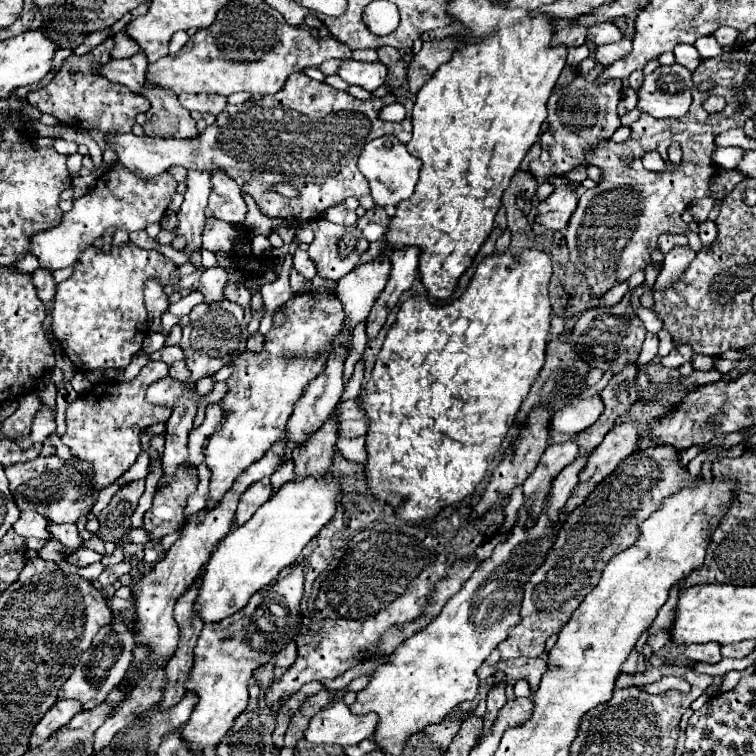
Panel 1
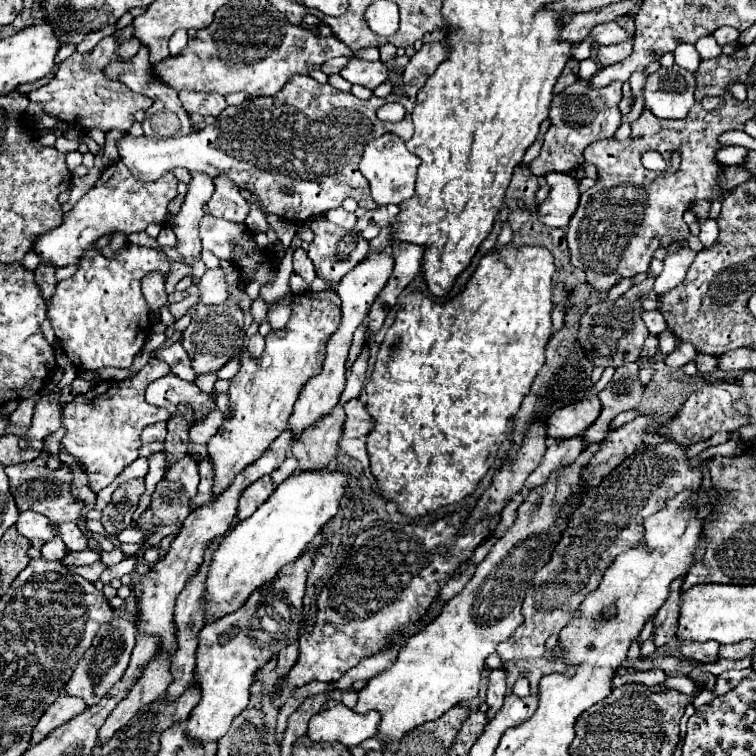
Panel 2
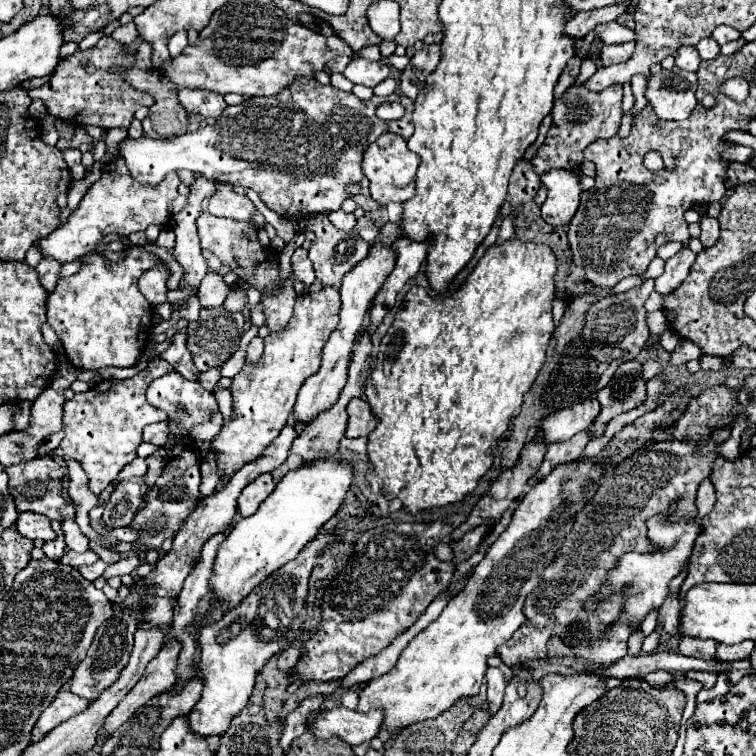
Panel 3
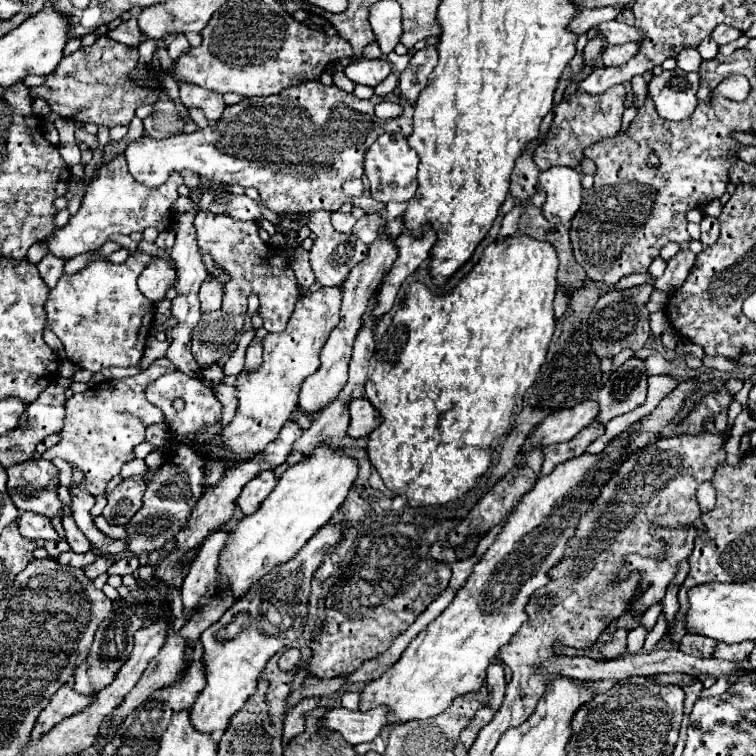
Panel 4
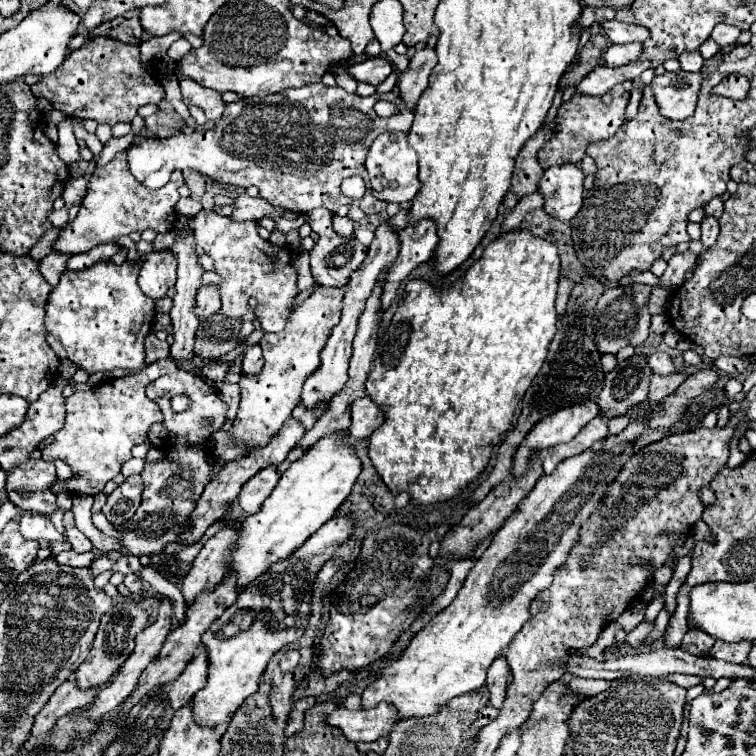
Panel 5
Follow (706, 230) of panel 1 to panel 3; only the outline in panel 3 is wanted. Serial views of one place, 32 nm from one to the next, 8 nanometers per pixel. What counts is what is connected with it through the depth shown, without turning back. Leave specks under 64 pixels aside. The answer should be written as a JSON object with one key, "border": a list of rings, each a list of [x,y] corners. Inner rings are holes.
{"border":[[[704,216],[700,220],[700,228],[702,228],[700,242],[704,246],[714,246],[716,240],[718,240],[718,220],[716,218],[710,218],[710,216]]]}

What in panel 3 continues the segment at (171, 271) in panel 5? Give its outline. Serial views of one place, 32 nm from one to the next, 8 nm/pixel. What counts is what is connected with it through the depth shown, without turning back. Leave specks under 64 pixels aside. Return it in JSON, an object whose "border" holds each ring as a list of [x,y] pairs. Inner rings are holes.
{"border":[[[152,268],[152,272],[144,272],[144,276],[140,278],[140,292],[154,308],[166,302],[168,278],[170,278],[170,272],[166,268]]]}

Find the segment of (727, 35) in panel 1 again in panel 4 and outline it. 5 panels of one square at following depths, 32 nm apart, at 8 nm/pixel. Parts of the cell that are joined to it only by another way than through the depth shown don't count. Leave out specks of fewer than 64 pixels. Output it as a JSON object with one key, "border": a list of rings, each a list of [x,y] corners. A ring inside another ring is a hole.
{"border":[[[720,24],[720,26],[714,28],[712,38],[722,46],[722,44],[728,44],[728,42],[736,40],[740,34],[742,34],[740,30],[736,30],[736,28],[732,28],[732,26],[726,26],[726,24]]]}

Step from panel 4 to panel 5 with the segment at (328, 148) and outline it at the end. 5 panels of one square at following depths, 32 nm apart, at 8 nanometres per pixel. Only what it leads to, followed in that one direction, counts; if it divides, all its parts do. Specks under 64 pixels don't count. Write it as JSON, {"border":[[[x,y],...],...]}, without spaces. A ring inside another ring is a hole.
{"border":[[[304,84],[300,88],[290,88],[280,94],[272,94],[266,98],[244,98],[240,102],[226,104],[226,110],[220,118],[220,122],[214,124],[214,128],[192,134],[174,134],[164,140],[142,140],[138,144],[130,144],[128,148],[128,164],[132,176],[142,182],[146,188],[162,188],[168,182],[168,176],[174,170],[196,170],[204,174],[206,178],[222,184],[236,184],[242,188],[256,186],[260,190],[260,196],[270,202],[274,208],[290,210],[306,214],[314,208],[328,208],[330,212],[336,212],[342,204],[356,204],[366,214],[384,212],[388,204],[376,200],[372,196],[372,188],[368,182],[368,174],[364,168],[364,158],[368,154],[368,148],[382,132],[410,132],[412,126],[412,108],[404,104],[404,100],[388,92],[386,100],[396,102],[402,112],[398,112],[392,118],[380,118],[374,112],[374,104],[380,100],[380,94],[372,94],[368,98],[360,98],[356,94],[350,94],[338,86],[324,86],[324,84]],[[348,176],[362,176],[366,182],[366,194],[362,200],[346,198],[340,192],[340,184]]]}

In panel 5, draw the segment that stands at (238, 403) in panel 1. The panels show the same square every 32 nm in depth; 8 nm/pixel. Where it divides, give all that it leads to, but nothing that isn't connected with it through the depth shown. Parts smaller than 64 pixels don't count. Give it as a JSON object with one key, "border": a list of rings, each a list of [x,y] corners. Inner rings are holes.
{"border":[[[318,286],[304,302],[300,302],[282,334],[264,334],[262,350],[264,350],[264,368],[254,376],[240,376],[240,408],[228,430],[236,444],[242,444],[248,450],[262,448],[268,444],[282,424],[292,416],[292,410],[300,402],[300,392],[304,380],[320,366],[320,352],[324,348],[324,340],[328,340],[328,332],[340,320],[340,304],[344,298],[344,288],[326,288]]]}

